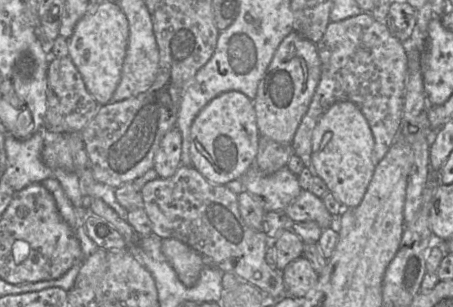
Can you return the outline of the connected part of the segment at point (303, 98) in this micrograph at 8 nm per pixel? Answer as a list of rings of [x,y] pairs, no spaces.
[[[297,32],[289,33],[278,46],[253,100],[260,136],[291,144],[321,77],[316,44]]]

